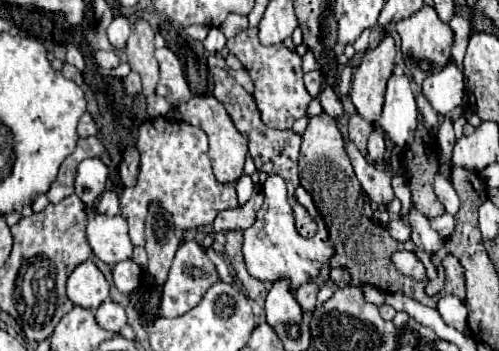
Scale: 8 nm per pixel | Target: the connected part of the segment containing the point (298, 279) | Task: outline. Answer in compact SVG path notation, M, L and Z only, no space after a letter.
M268 176L264 186L264 204L262 208L256 212L256 222L244 230L244 240L242 240L242 252L244 252L244 260L246 260L246 268L248 272L258 278L258 280L280 280L280 278L290 278L292 282L292 290L296 290L298 286L314 280L320 270L332 260L334 256L334 248L330 244L330 234L328 228L312 200L312 196L302 188L302 204L312 212L314 220L318 222L318 232L312 238L302 238L296 230L296 222L292 216L292 208L288 204L288 192L286 192L286 182L282 176Z

